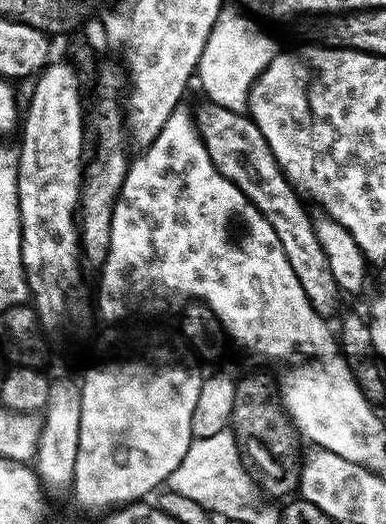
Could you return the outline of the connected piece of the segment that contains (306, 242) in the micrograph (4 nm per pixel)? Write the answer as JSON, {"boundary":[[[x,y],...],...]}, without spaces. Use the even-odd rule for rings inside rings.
{"boundary":[[[209,102],[202,104],[194,117],[210,160],[218,172],[234,183],[247,196],[250,204],[254,204],[254,208],[270,220],[270,228],[274,228],[274,233],[278,235],[282,252],[286,252],[286,260],[290,260],[290,268],[294,268],[294,276],[298,276],[310,304],[324,318],[331,319],[332,313],[340,306],[342,293],[330,272],[326,252],[315,235],[313,219],[304,211],[305,203],[301,195],[280,171],[274,152],[270,152],[270,144],[266,144],[266,136],[262,136],[258,124],[254,124],[247,113],[230,112],[228,108]]]}

